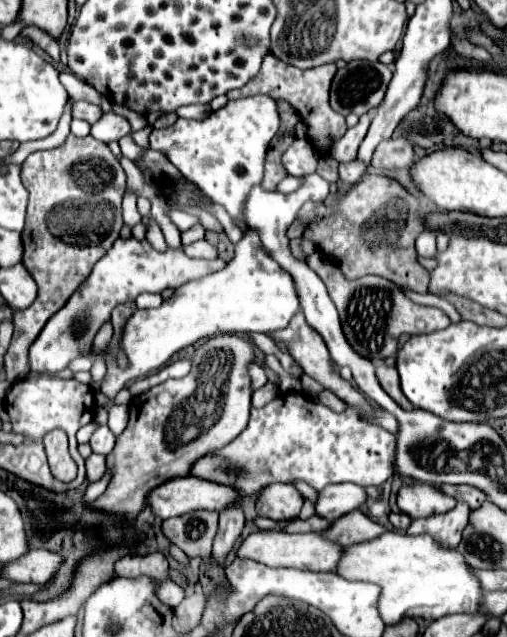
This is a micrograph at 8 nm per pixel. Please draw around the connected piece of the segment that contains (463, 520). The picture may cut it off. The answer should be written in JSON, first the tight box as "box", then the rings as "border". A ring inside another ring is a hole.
{"box":[407,503,469,549],"border":[[[457,503],[455,509],[451,509],[445,515],[433,515],[427,519],[413,519],[407,533],[409,535],[431,535],[441,547],[453,549],[461,541],[463,527],[467,527],[469,519],[469,507],[467,503]]]}

